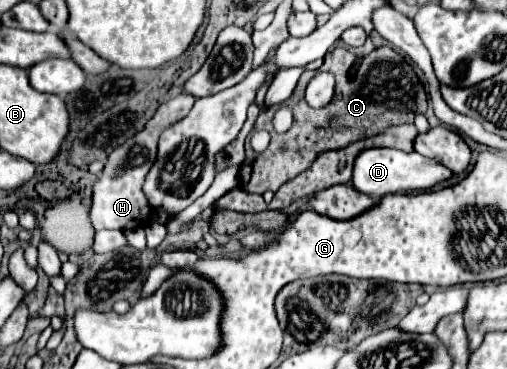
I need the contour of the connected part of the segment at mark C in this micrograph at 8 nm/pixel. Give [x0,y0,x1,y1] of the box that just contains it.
[240,46,428,194]

